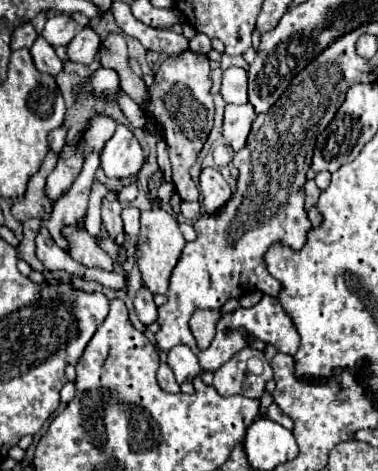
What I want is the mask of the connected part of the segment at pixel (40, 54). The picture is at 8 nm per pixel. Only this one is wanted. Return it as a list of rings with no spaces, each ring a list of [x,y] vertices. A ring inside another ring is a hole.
[[[38,37],[34,41],[34,45],[30,47],[30,53],[32,53],[34,65],[36,65],[38,71],[48,73],[48,75],[54,75],[54,77],[62,71],[62,61],[58,59],[54,47],[48,45],[48,41],[44,37]]]

